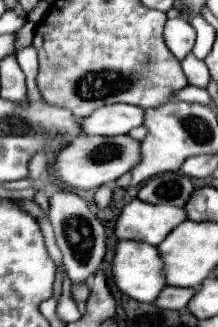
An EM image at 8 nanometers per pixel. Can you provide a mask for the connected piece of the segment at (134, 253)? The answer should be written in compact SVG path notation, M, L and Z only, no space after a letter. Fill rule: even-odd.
M116 241L112 277L124 295L144 303L152 303L166 285L156 247L140 241Z

